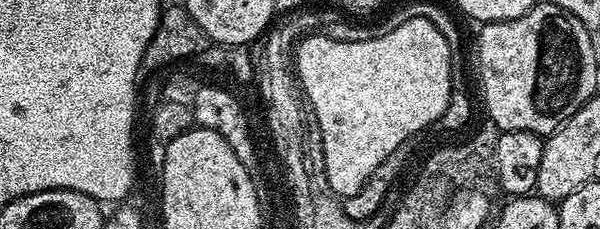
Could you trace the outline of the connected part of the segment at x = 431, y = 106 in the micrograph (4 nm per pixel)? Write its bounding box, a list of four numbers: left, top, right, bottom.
[295,17,454,197]

